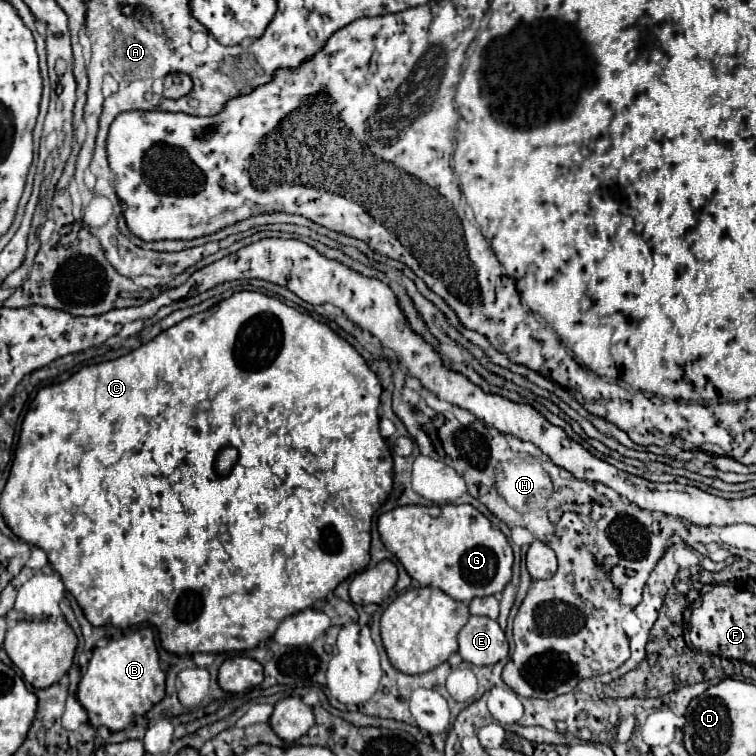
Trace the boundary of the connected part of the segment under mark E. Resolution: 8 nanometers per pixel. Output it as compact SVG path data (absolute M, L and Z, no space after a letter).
M469 617L459 631L459 655L471 665L495 665L509 653L509 643L497 621Z

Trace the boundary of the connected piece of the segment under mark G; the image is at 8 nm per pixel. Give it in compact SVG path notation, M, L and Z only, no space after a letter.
M407 505L387 511L377 521L377 531L383 545L401 561L411 579L421 587L437 587L455 601L469 603L473 597L487 597L501 593L511 579L513 551L507 537L499 529L491 529L491 523L471 505Z

